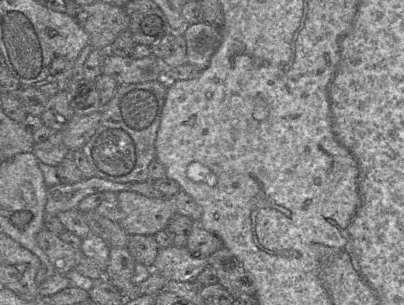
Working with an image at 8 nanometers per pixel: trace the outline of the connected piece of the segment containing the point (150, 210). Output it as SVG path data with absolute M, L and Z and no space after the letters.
M134 191L117 193L121 220L128 235L155 235L165 230L177 213L173 199L151 198Z

